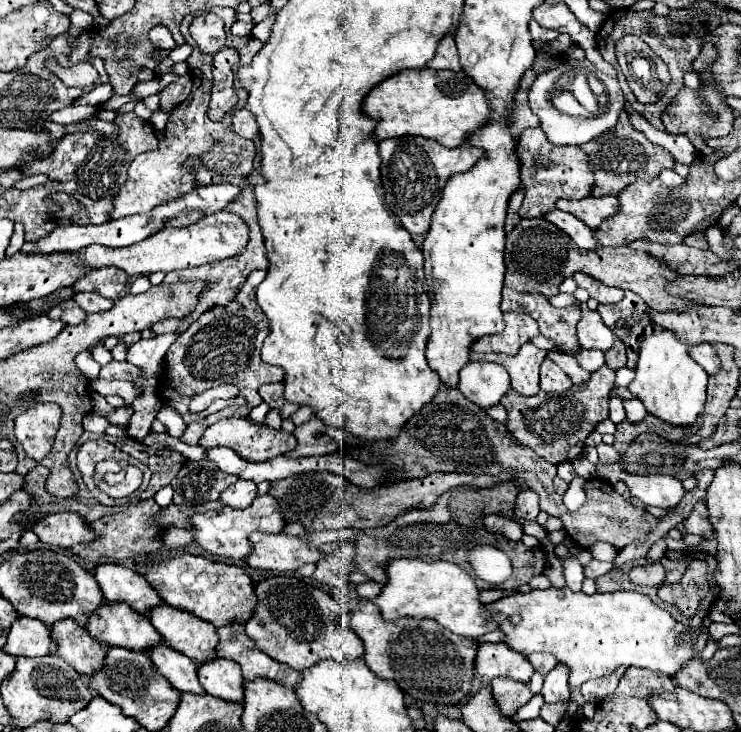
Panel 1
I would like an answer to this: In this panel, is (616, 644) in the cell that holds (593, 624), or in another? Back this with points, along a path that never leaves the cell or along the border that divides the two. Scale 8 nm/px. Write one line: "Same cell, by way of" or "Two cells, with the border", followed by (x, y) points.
Same cell, by way of (604, 635)

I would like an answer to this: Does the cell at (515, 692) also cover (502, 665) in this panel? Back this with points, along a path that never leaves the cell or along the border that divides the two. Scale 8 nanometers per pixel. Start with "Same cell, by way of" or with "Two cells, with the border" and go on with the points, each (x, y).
Two cells, with the border (488, 684), (492, 679), (501, 676), (513, 679), (514, 681), (520, 683), (528, 684)

